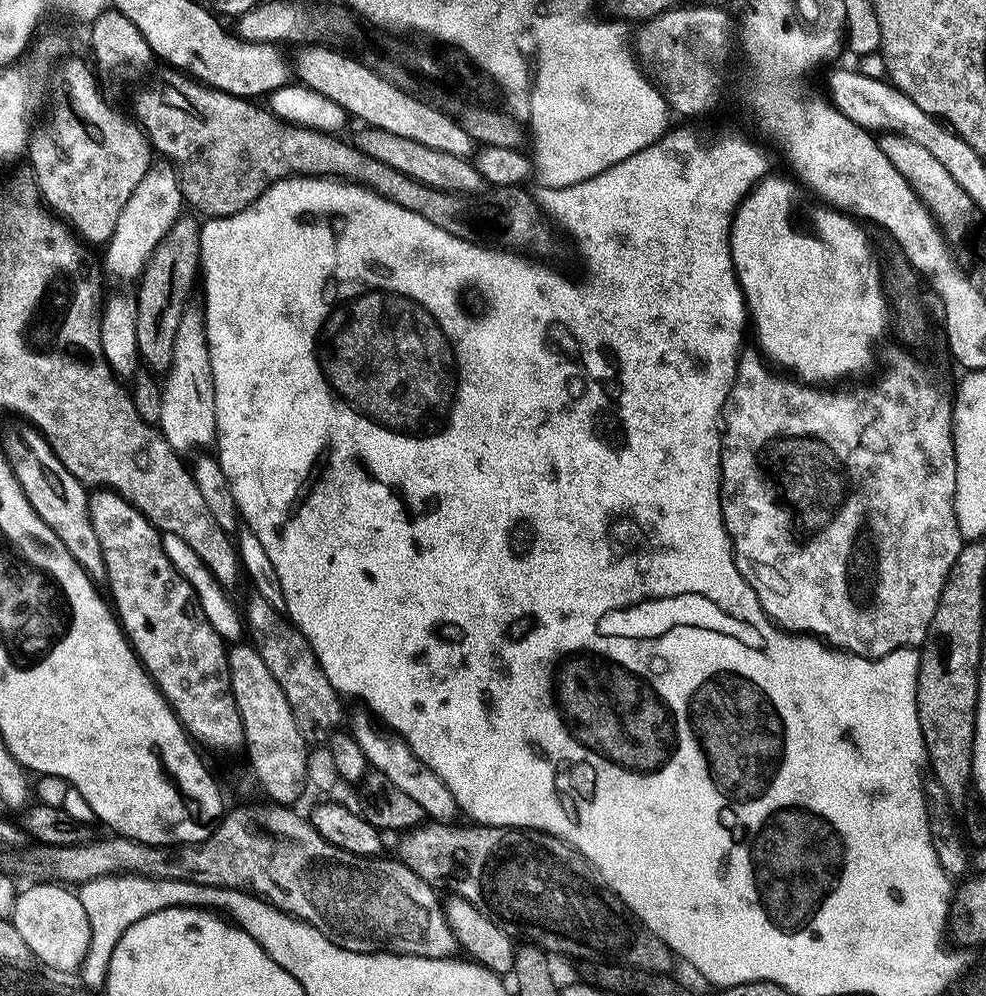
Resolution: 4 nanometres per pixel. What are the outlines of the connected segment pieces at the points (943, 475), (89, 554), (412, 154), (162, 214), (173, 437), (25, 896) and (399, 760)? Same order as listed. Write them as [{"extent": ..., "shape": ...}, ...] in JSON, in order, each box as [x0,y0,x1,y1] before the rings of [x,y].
[{"extent":[720,351,966,660],"shape":[[[904,351],[904,352],[896,352],[896,353],[894,353],[894,354],[893,354],[893,356],[892,356],[892,365],[890,365],[890,366],[889,366],[889,368],[888,368],[888,369],[886,369],[886,370],[885,370],[885,372],[884,372],[884,381],[882,381],[882,382],[881,382],[881,384],[880,384],[880,385],[878,385],[878,386],[877,386],[877,388],[856,388],[856,389],[854,389],[854,390],[853,390],[853,392],[836,392],[836,391],[840,391],[840,390],[821,390],[821,389],[820,389],[820,388],[819,388],[819,387],[816,387],[816,386],[809,386],[809,385],[807,385],[807,384],[805,384],[805,383],[803,383],[803,382],[797,382],[797,381],[796,381],[796,380],[795,380],[795,379],[792,379],[792,378],[784,378],[784,379],[788,379],[788,380],[775,380],[775,378],[774,378],[774,377],[772,377],[772,376],[760,376],[760,364],[759,364],[759,362],[758,362],[758,361],[756,361],[756,360],[748,360],[748,358],[744,358],[744,359],[741,359],[741,361],[740,361],[740,371],[739,371],[739,372],[738,372],[738,373],[737,373],[737,378],[736,378],[736,380],[735,380],[735,382],[734,382],[734,383],[733,383],[733,384],[732,384],[732,385],[731,385],[731,387],[732,387],[732,393],[731,393],[731,394],[730,394],[730,398],[729,398],[729,399],[728,399],[728,401],[727,401],[727,402],[726,402],[726,406],[725,406],[725,407],[724,407],[724,415],[723,415],[723,417],[722,417],[722,447],[721,447],[721,449],[720,449],[720,479],[721,479],[721,481],[720,481],[720,501],[721,501],[721,502],[722,502],[722,514],[723,514],[723,515],[724,515],[724,525],[725,525],[725,526],[726,526],[726,530],[727,530],[727,531],[728,531],[728,537],[729,537],[729,538],[731,538],[731,540],[732,540],[732,551],[733,551],[733,553],[734,553],[734,555],[735,555],[735,558],[736,558],[736,565],[737,565],[737,566],[738,566],[738,570],[739,570],[739,571],[740,571],[740,573],[741,573],[741,574],[742,574],[742,578],[743,578],[743,579],[744,579],[744,580],[745,580],[745,582],[747,582],[747,583],[748,583],[748,584],[749,584],[749,586],[751,586],[751,588],[752,588],[752,589],[753,589],[753,590],[754,590],[754,594],[755,594],[755,595],[756,595],[756,597],[757,597],[757,598],[758,598],[758,602],[759,602],[759,603],[760,603],[760,605],[761,605],[761,606],[762,606],[762,610],[763,610],[763,611],[764,611],[764,612],[765,612],[765,613],[766,613],[766,615],[768,615],[768,616],[769,616],[769,618],[770,618],[770,619],[771,619],[771,620],[772,620],[772,621],[773,621],[773,622],[774,622],[774,623],[775,623],[775,625],[776,625],[776,627],[778,627],[778,628],[782,628],[782,629],[784,629],[784,631],[786,631],[786,632],[790,632],[790,633],[793,633],[793,634],[799,634],[799,635],[802,635],[802,636],[810,636],[810,637],[813,637],[813,638],[819,638],[819,639],[821,639],[821,640],[823,640],[823,641],[825,641],[825,642],[827,642],[827,643],[828,643],[828,644],[829,644],[829,645],[831,645],[831,647],[832,647],[832,648],[833,648],[833,649],[836,649],[836,650],[839,650],[839,651],[841,651],[841,652],[849,652],[849,653],[850,653],[850,655],[852,655],[852,656],[861,656],[861,657],[862,657],[862,658],[866,658],[866,659],[867,659],[867,660],[880,660],[880,659],[882,659],[882,657],[883,657],[883,656],[889,656],[889,655],[890,655],[890,654],[894,654],[894,653],[895,653],[895,652],[897,652],[897,651],[898,651],[898,650],[902,650],[902,649],[903,649],[903,648],[915,648],[915,649],[917,649],[917,650],[920,650],[920,649],[923,649],[923,646],[924,646],[924,643],[926,643],[926,641],[928,641],[928,635],[929,635],[929,634],[930,634],[930,626],[931,626],[931,625],[932,625],[932,623],[933,623],[933,622],[934,622],[934,614],[938,614],[938,602],[939,602],[939,601],[940,601],[940,599],[941,599],[941,598],[942,598],[942,594],[943,594],[943,593],[944,593],[944,591],[945,591],[945,590],[946,590],[946,586],[947,586],[947,585],[948,585],[948,579],[949,579],[949,578],[950,578],[950,574],[951,574],[951,573],[952,573],[952,571],[953,571],[953,570],[954,570],[954,566],[955,566],[955,565],[956,565],[956,563],[957,563],[957,562],[958,562],[958,558],[959,558],[959,557],[960,557],[960,555],[961,555],[961,554],[962,554],[962,550],[963,550],[963,549],[964,549],[964,545],[965,545],[965,543],[966,543],[966,541],[965,541],[965,540],[964,540],[964,539],[963,539],[963,538],[962,538],[962,530],[958,530],[958,514],[957,514],[957,513],[956,513],[956,483],[957,483],[957,482],[958,482],[958,462],[957,462],[957,461],[956,461],[956,437],[955,437],[955,435],[954,435],[954,400],[953,400],[953,397],[952,397],[952,396],[951,396],[951,395],[950,395],[950,392],[949,392],[949,396],[948,396],[948,392],[947,392],[947,390],[946,390],[946,389],[944,389],[944,388],[943,388],[943,386],[942,386],[942,385],[940,385],[940,384],[939,384],[939,382],[938,382],[938,381],[936,381],[936,376],[935,376],[935,374],[934,374],[934,373],[932,373],[932,372],[927,372],[927,370],[926,370],[926,369],[924,369],[924,368],[923,368],[923,366],[922,366],[922,365],[920,365],[920,364],[919,364],[919,362],[918,362],[918,361],[916,361],[916,360],[915,360],[915,358],[914,358],[914,357],[912,357],[912,356],[907,356],[907,354],[908,354],[908,355],[912,355],[912,354],[909,354],[909,353],[908,353],[908,352],[907,352],[907,351]]]},{"extent":[3,426,108,582],"shape":[[[31,426],[23,427],[9,430],[3,451],[30,506],[34,506],[38,518],[46,522],[46,526],[58,536],[58,542],[70,550],[74,562],[78,562],[88,576],[97,582],[107,581],[108,571],[102,558],[102,546],[98,546],[98,534],[94,534],[94,522],[90,518],[89,489],[78,482],[78,478],[74,478],[66,466],[62,466],[58,454],[54,454],[45,437]]]},{"extent":[354,128,482,198],"shape":[[[378,128],[360,130],[354,139],[354,147],[362,154],[430,186],[434,190],[450,192],[458,196],[469,198],[477,195],[476,191],[482,188],[480,172],[476,169],[475,163],[469,159],[462,160],[454,158],[453,155],[446,155],[429,147],[422,146],[416,142],[410,142],[408,138],[398,138],[398,134],[388,134]]]},{"extent":[106,162,185,282],"shape":[[[168,162],[155,163],[146,178],[139,183],[137,190],[134,190],[134,198],[126,202],[126,210],[122,210],[122,218],[118,218],[116,233],[106,245],[109,274],[132,282],[139,281],[162,238],[166,238],[168,231],[185,212],[184,196],[181,194],[175,167]]]},{"extent":[158,311,217,453],"shape":[[[199,311],[184,313],[182,326],[178,326],[178,342],[174,342],[172,366],[162,384],[164,397],[158,425],[166,442],[176,453],[196,452],[217,443],[216,391],[214,390],[214,366],[208,345],[208,325]]]},{"extent":[12,882,93,974],"shape":[[[47,882],[30,886],[17,895],[12,923],[38,962],[40,960],[46,967],[62,974],[77,973],[84,965],[93,937],[79,895],[69,887]]]},{"extent":[350,719,458,821],"shape":[[[371,719],[368,720],[358,721],[357,724],[350,729],[350,732],[358,742],[362,754],[366,754],[369,765],[371,765],[379,775],[384,776],[390,782],[394,782],[394,786],[398,786],[398,790],[402,790],[402,794],[414,798],[414,802],[418,802],[418,806],[422,806],[425,817],[427,817],[429,821],[455,821],[452,819],[458,816],[456,799],[454,798],[454,794],[450,794],[450,790],[444,785],[442,778],[438,778],[438,774],[434,774],[434,770],[430,770],[426,767],[425,764],[408,749],[408,744],[405,740],[381,730]]]}]

